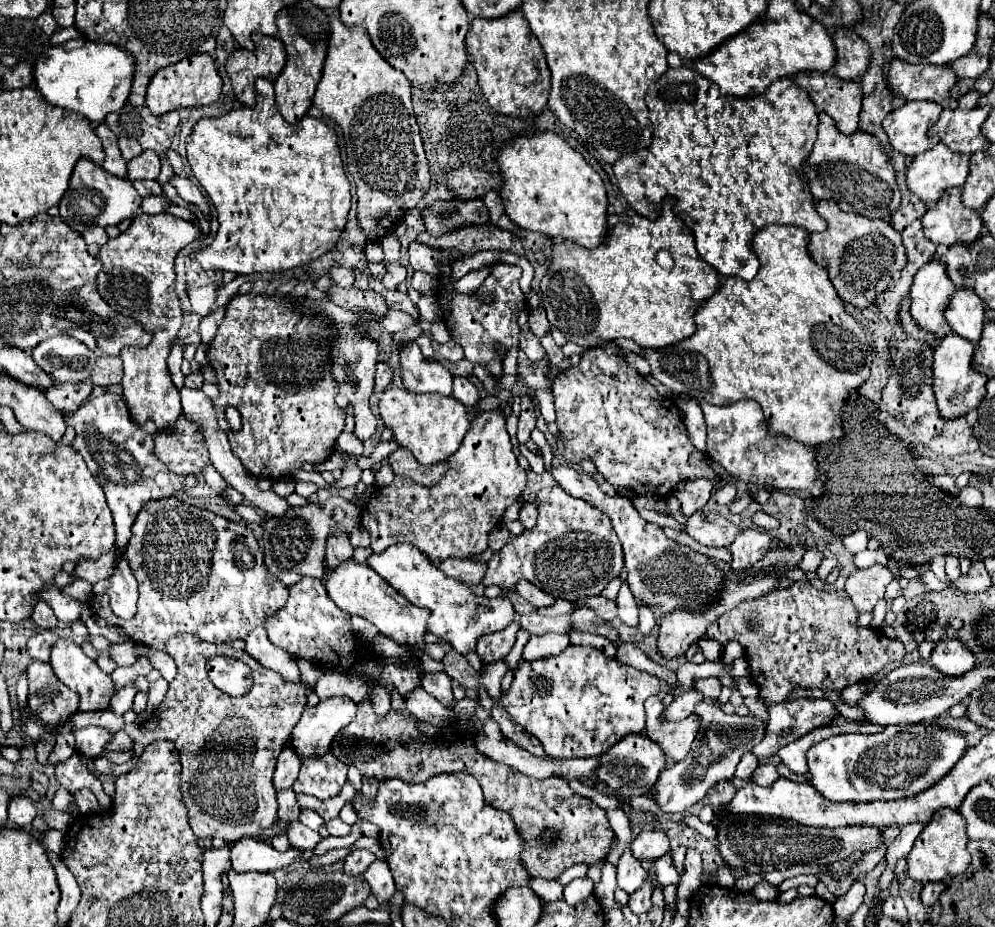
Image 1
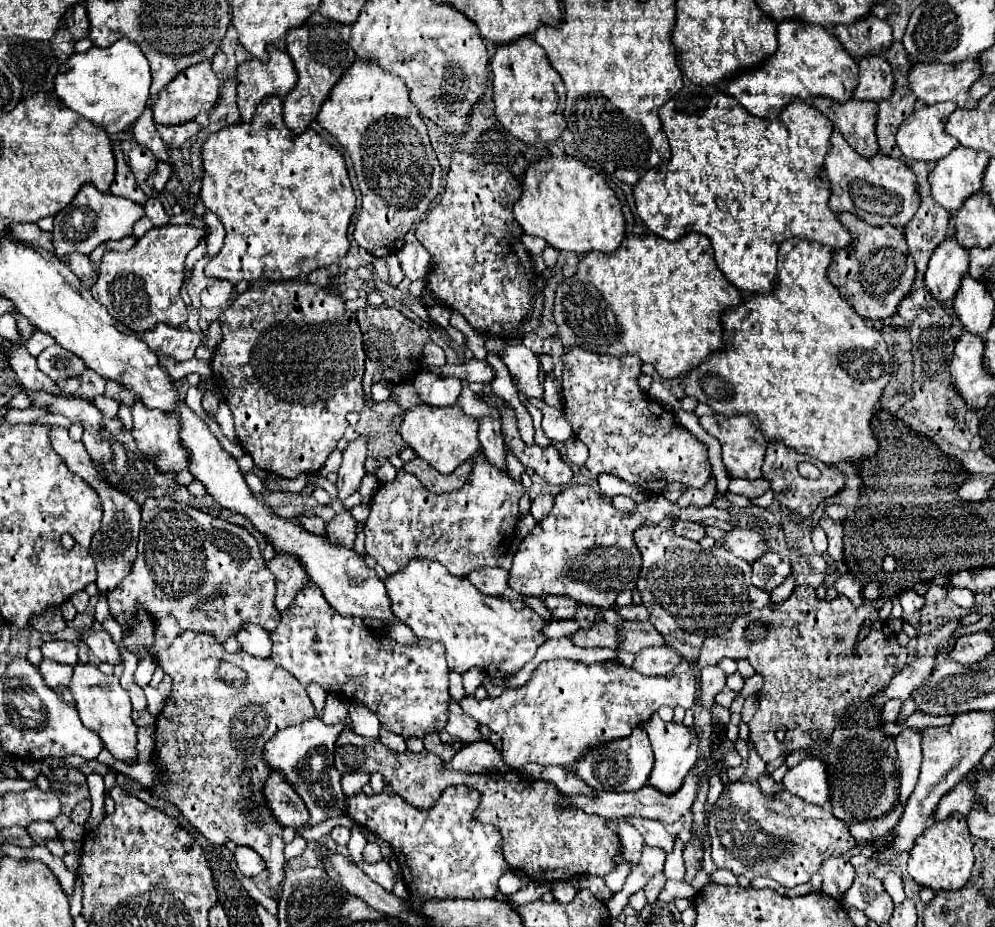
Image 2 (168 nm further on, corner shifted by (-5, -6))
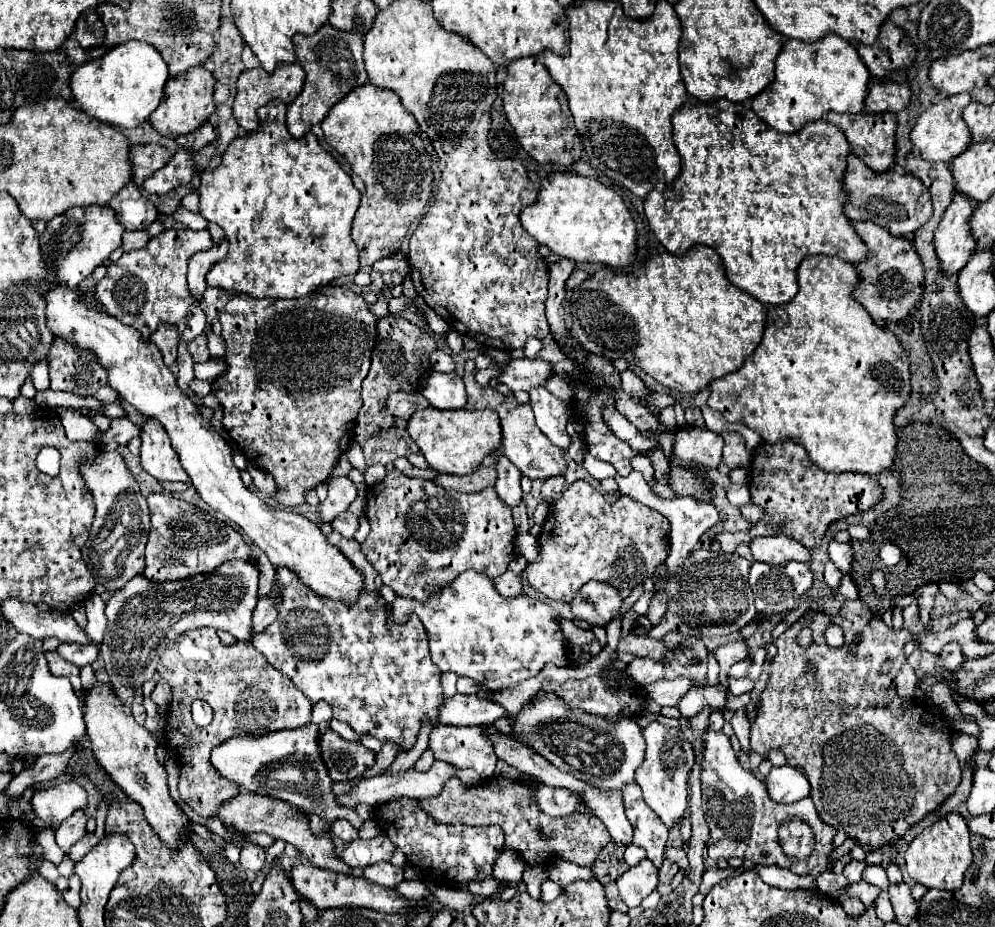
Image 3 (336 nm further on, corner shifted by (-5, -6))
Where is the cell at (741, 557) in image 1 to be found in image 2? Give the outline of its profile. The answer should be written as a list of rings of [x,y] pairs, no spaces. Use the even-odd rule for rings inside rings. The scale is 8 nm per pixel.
[[[765,554],[763,558],[753,562],[753,586],[771,592],[775,590],[779,584],[783,584],[783,580],[793,572],[791,568],[791,560],[787,556],[781,554]]]

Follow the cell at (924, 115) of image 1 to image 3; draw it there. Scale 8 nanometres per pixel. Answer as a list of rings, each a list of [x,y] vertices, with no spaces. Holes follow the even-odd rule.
[[[957,94],[939,100],[937,104],[923,110],[923,114],[917,118],[913,130],[911,130],[911,142],[919,150],[919,156],[929,162],[951,162],[957,154],[961,154],[971,144],[971,134],[967,130],[967,124],[961,118],[961,110],[971,102],[969,94]]]

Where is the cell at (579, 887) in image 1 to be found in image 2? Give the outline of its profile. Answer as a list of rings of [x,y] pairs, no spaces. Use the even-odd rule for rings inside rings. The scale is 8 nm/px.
[[[561,880],[561,882],[551,884],[551,892],[553,892],[555,900],[559,900],[559,902],[571,902],[571,898],[575,896],[575,892],[577,892],[577,890],[573,888],[573,884],[571,884],[571,882]]]

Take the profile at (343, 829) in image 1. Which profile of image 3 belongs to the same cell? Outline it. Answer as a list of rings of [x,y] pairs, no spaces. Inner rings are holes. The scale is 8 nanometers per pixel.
[[[337,820],[335,824],[331,824],[331,832],[335,832],[335,836],[339,840],[343,840],[345,844],[349,844],[349,842],[353,842],[353,840],[359,838],[357,828],[353,828],[347,820]]]

